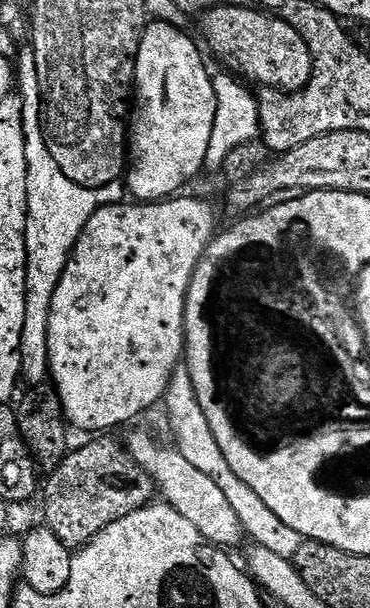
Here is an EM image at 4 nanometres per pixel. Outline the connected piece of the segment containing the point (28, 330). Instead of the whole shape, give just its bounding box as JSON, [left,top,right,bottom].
[17,47,127,387]

